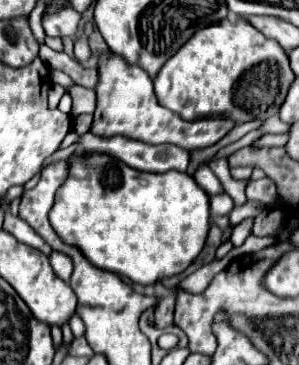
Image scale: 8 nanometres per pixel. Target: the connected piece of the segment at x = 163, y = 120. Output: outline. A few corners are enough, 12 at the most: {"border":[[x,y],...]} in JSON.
{"border":[[99,60],[91,132],[195,150],[233,128],[187,122],[157,102],[137,66]]}

